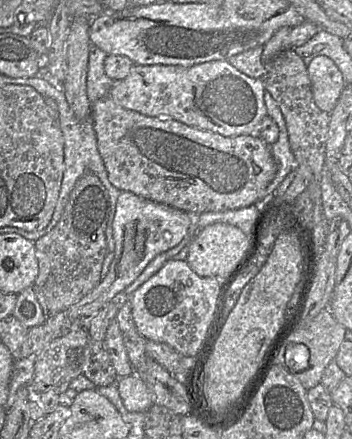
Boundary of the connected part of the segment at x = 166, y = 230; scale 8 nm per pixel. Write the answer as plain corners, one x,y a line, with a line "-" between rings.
121,192
115,204
112,222
115,242
114,257
105,278
87,295
67,310
50,314
44,325
55,338
67,333
72,327
86,325
88,320
108,302
117,301
120,305
126,300
125,289
143,272
147,265
159,254
178,245
188,232
190,217
187,212
153,202
131,192

